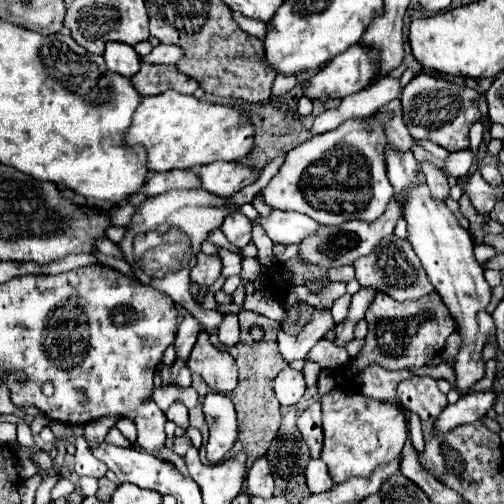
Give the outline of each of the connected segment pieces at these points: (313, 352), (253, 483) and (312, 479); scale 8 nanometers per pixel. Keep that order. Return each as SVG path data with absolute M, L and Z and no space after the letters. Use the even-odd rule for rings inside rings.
M322 338L310 350L305 361L312 360L321 365L322 369L336 369L344 365L349 358L345 348L336 346L334 343Z
M260 456L254 462L248 474L248 492L250 496L260 496L260 498L274 496L274 478L270 474L270 464L264 456Z
M310 460L304 470L304 476L310 492L326 492L334 486L334 482L328 476L326 464L322 464L322 460Z

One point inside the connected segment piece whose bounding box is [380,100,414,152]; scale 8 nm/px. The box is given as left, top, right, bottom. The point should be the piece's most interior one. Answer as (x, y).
(398, 136)

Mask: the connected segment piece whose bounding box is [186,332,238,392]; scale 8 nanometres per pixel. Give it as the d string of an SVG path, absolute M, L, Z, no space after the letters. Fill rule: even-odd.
M200 332L186 366L192 374L200 374L216 392L230 392L238 384L238 368L234 358L226 350L212 346L208 332Z

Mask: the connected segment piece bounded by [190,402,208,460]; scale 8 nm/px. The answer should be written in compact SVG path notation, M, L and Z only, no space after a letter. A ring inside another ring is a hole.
M198 402L196 408L190 410L190 424L196 426L200 432L202 432L202 448L200 448L200 458L204 460L204 444L206 444L206 438L208 438L208 426L206 426L206 420L204 420L204 412L202 412L202 402Z

